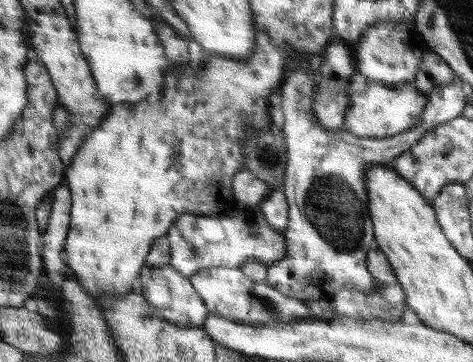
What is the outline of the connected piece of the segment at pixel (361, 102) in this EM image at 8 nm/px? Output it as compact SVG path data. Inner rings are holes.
M357 72L349 80L350 107L345 112L346 132L358 137L385 138L411 130L423 120L423 110L427 107L427 95L419 92L413 83L403 83L398 87L383 85Z

